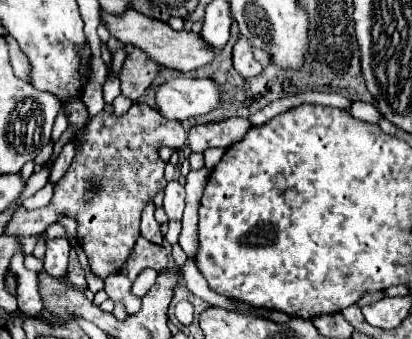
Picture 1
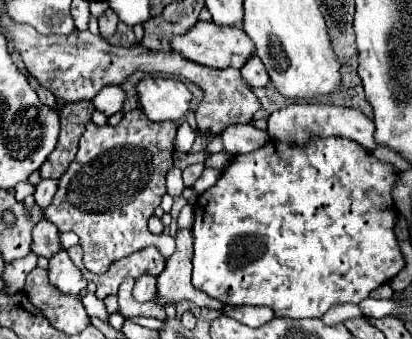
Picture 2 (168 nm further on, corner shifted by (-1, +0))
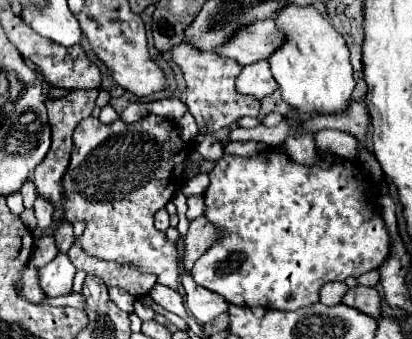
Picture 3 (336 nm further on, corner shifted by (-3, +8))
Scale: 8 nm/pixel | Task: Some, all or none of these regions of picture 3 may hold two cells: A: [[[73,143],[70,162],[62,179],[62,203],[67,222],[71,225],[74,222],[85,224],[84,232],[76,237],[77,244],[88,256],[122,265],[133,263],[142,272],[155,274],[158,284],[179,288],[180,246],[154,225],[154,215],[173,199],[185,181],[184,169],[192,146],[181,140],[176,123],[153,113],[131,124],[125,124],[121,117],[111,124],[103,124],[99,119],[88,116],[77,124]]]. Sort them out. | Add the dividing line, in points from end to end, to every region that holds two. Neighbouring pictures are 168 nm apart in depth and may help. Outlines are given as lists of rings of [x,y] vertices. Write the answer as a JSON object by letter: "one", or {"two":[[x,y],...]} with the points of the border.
{"A":"one"}

